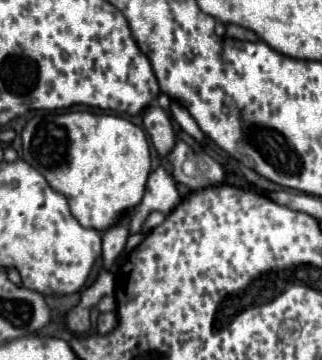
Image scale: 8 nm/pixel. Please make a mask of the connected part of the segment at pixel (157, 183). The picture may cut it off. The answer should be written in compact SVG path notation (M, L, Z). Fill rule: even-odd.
M160 164L156 170L150 172L144 198L136 206L136 212L132 212L130 232L138 232L150 212L160 210L160 212L168 214L178 202L180 202L180 192L176 190L176 182L172 180L166 166Z

